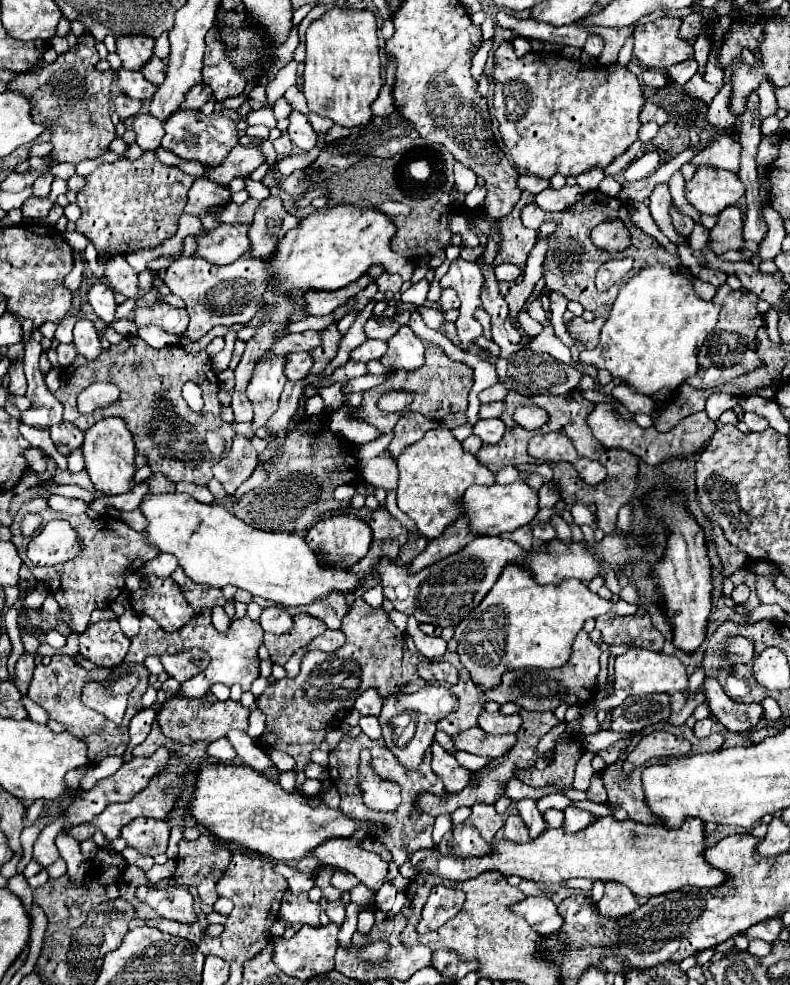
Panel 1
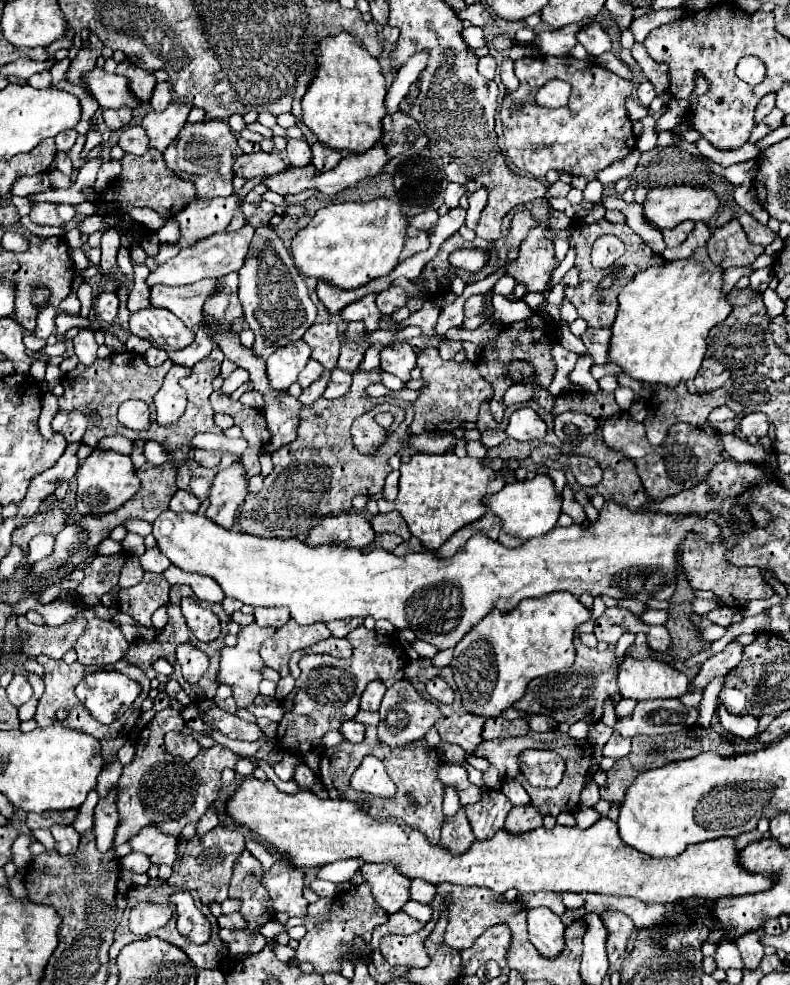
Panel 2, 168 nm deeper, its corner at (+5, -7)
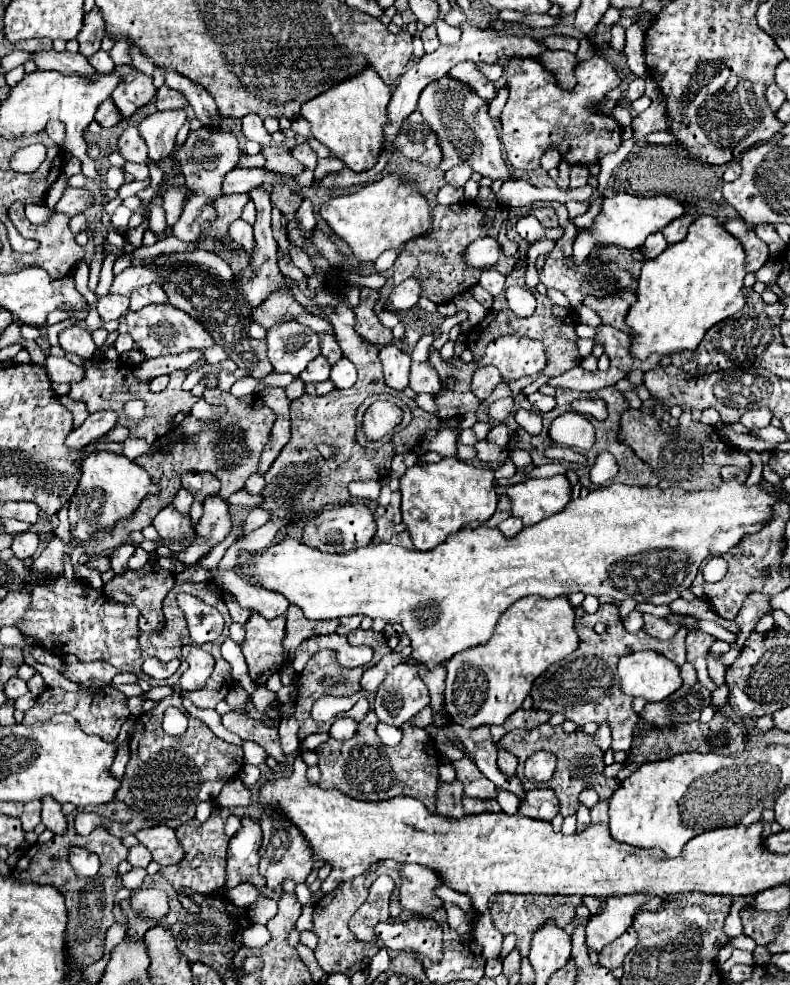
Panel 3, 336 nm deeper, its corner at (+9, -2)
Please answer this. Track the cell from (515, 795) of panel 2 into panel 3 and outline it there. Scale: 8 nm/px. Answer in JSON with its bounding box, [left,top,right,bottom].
[497,751,517,777]

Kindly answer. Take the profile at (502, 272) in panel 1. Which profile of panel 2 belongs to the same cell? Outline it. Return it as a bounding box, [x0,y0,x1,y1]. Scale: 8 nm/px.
[493,276,515,296]

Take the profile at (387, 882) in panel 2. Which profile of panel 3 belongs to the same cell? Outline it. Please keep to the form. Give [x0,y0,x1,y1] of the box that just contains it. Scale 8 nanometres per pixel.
[399,863,443,917]

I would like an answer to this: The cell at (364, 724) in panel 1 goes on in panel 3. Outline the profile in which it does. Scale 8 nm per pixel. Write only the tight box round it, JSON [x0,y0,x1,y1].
[329,717,357,741]

